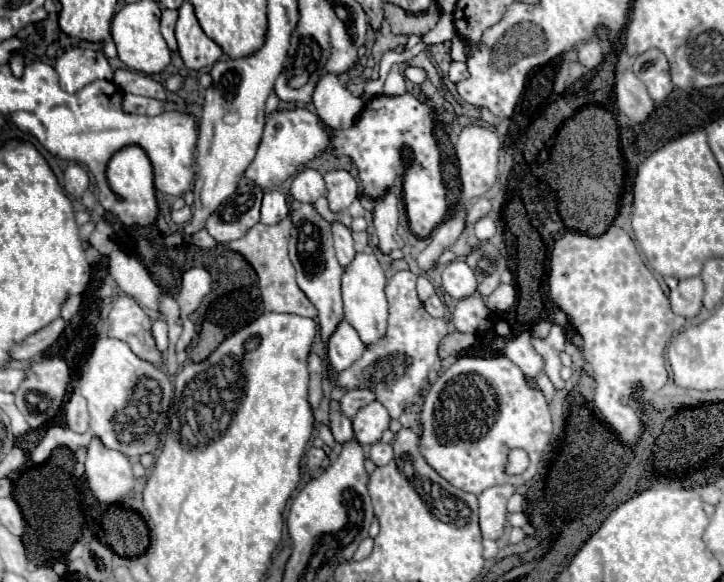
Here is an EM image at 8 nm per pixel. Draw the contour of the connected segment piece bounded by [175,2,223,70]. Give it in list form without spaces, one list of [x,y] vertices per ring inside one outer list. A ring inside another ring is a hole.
[[[183,2],[179,8],[179,20],[175,28],[179,54],[187,68],[191,70],[203,70],[211,68],[223,54],[221,46],[215,44],[199,26],[193,6],[189,2]]]

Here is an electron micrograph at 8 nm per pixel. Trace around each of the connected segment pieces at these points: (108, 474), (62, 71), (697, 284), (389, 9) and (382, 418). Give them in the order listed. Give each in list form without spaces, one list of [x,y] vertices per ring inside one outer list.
[[[93,438],[87,446],[85,478],[95,498],[103,504],[123,502],[125,494],[135,486],[129,458],[107,448],[99,438]]]
[[[71,48],[57,58],[55,70],[65,92],[77,92],[89,82],[111,80],[113,70],[103,52],[87,48]]]
[[[699,276],[679,280],[677,294],[679,296],[671,298],[673,312],[679,314],[679,316],[685,316],[685,318],[697,316],[701,306],[703,306],[701,304],[701,298],[703,298],[703,280]]]
[[[385,4],[383,12],[385,12],[387,22],[391,24],[393,34],[407,34],[407,36],[409,34],[419,34],[419,36],[423,36],[437,24],[437,20],[433,16],[425,14],[425,12],[409,14],[395,4]]]
[[[379,402],[363,406],[353,416],[353,432],[359,444],[375,444],[381,440],[381,434],[389,428],[389,414]]]

